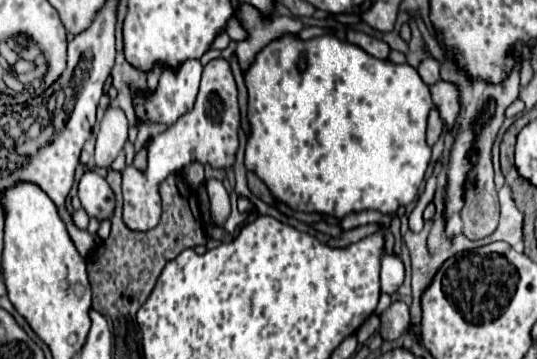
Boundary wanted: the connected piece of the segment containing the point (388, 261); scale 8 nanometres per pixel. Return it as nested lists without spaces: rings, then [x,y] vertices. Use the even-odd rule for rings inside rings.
[[[384,256],[382,258],[382,292],[384,294],[394,294],[402,282],[404,282],[404,264],[400,256]]]

